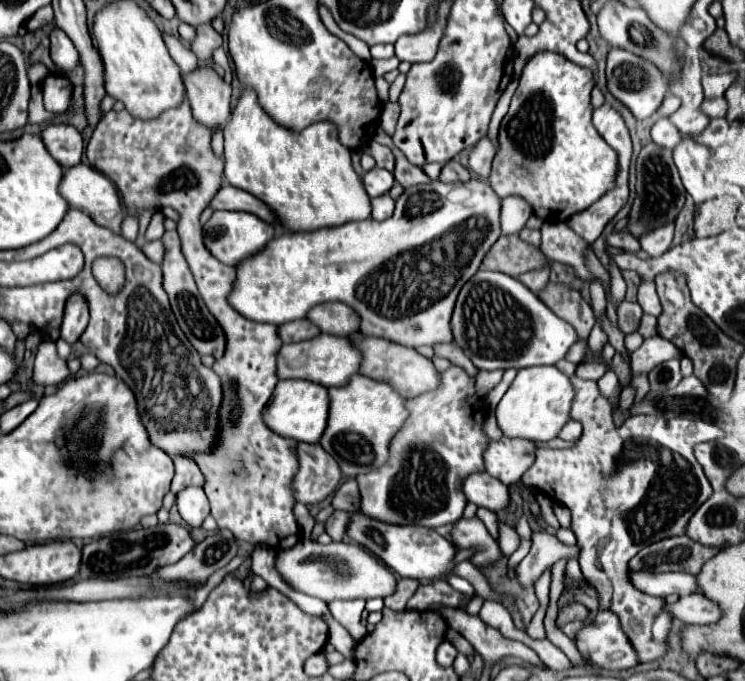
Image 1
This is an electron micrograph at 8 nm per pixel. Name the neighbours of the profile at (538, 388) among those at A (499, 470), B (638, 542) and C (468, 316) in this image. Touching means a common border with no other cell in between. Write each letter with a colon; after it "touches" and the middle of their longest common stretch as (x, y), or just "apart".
A: touches (522, 438)
B: touches (572, 398)
C: touches (537, 365)

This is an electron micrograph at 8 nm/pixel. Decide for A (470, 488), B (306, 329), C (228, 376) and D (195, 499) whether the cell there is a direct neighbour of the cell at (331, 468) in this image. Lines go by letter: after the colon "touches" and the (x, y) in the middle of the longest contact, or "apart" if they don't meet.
A: apart
B: apart
C: touches (294, 474)
D: apart

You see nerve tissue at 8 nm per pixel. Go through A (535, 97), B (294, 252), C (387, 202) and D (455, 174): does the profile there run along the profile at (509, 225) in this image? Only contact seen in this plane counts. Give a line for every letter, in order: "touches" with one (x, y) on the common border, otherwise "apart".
A: touches (522, 197)
B: touches (500, 216)
C: apart
D: apart

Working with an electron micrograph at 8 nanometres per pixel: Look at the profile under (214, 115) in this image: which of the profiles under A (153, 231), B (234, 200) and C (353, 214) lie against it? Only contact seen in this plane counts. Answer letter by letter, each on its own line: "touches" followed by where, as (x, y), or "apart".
A: apart
B: apart
C: touches (228, 118)

